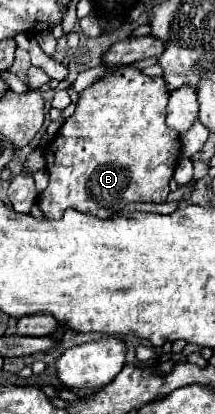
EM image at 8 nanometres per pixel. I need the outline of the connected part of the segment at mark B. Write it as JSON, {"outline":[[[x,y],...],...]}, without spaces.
{"outline":[[[119,66],[119,68],[111,68],[109,74],[105,74],[103,78],[99,78],[95,84],[91,84],[87,90],[83,90],[79,94],[79,102],[77,102],[77,108],[75,108],[75,114],[61,126],[61,130],[55,134],[55,138],[43,148],[43,156],[47,160],[47,172],[49,172],[49,186],[39,194],[39,208],[43,210],[43,214],[47,218],[53,218],[53,220],[59,220],[67,208],[73,208],[77,212],[83,212],[83,214],[91,214],[91,216],[97,216],[97,218],[111,218],[115,216],[117,212],[121,212],[129,202],[165,202],[167,196],[169,196],[169,180],[173,178],[173,172],[177,168],[177,162],[179,162],[179,152],[181,152],[181,140],[179,140],[179,134],[175,130],[171,130],[167,124],[165,124],[165,106],[167,106],[167,100],[169,100],[169,90],[167,90],[167,84],[163,78],[151,78],[151,76],[145,76],[141,70],[137,70],[135,66]]]}

